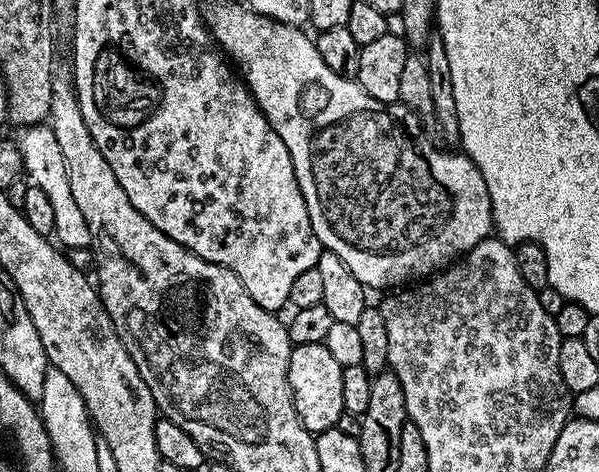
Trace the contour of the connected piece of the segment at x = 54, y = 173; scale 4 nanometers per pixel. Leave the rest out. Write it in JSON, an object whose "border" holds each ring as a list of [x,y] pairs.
{"border":[[[50,123],[34,124],[22,129],[18,133],[17,143],[21,150],[23,167],[26,177],[34,187],[45,191],[52,203],[54,218],[54,237],[67,250],[73,248],[87,248],[92,245],[91,231],[85,216],[78,209],[74,201],[73,192],[69,185],[68,170],[65,167],[65,158],[62,157],[61,146],[53,134]]]}

